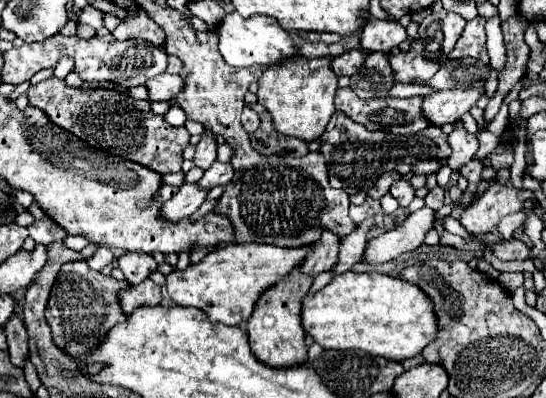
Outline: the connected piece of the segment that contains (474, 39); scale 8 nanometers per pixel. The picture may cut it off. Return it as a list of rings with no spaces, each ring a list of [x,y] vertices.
[[[476,17],[466,23],[456,47],[450,51],[450,59],[460,59],[460,57],[474,57],[482,63],[488,65],[488,53],[486,53],[486,33],[484,33],[484,17]]]

